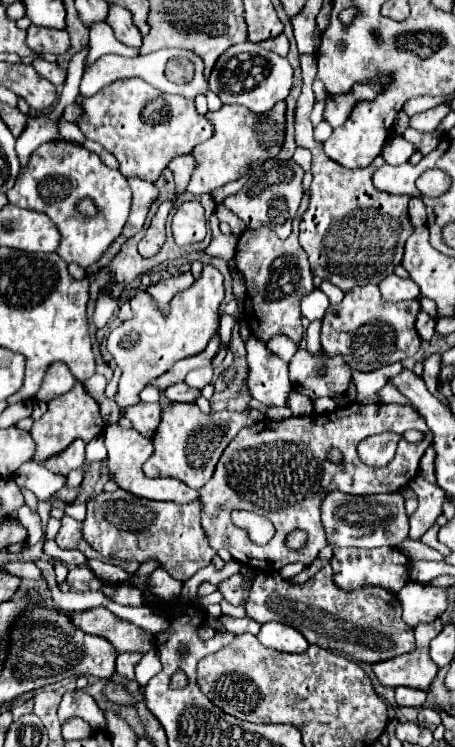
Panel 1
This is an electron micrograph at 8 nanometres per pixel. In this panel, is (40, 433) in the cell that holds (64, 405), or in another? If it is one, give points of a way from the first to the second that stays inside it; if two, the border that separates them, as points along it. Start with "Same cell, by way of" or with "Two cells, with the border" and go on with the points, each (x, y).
Same cell, by way of (52, 421)

